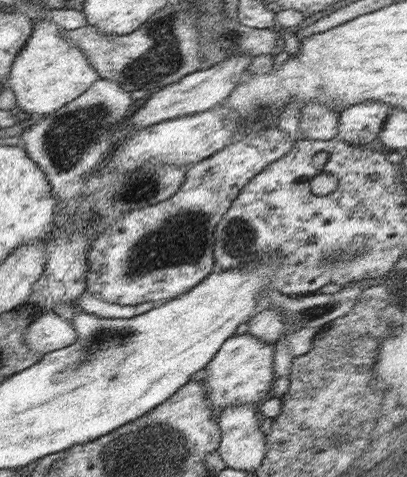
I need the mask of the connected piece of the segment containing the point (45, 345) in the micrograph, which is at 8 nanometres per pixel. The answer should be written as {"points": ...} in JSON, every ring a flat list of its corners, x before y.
{"points":[[43,311,30,323,24,335,26,346,43,356,71,345,76,339,77,332,72,320,54,311]]}

